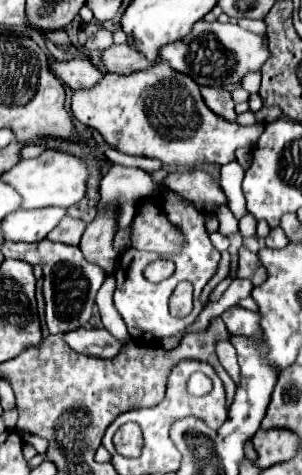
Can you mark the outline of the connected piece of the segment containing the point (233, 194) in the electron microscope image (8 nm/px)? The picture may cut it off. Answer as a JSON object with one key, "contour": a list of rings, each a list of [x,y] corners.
{"contour":[[[236,160],[222,166],[220,186],[228,196],[228,208],[232,210],[236,220],[240,220],[242,216],[248,214],[246,200],[244,200],[244,190],[242,190],[242,180],[244,180],[244,168]]]}

